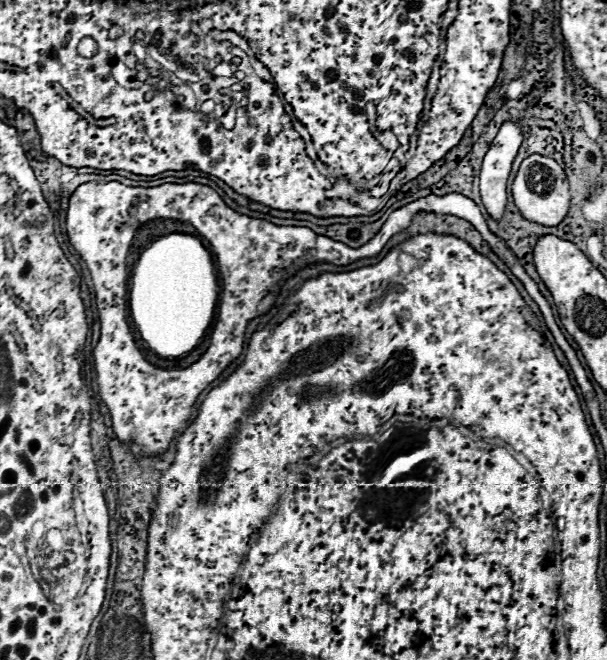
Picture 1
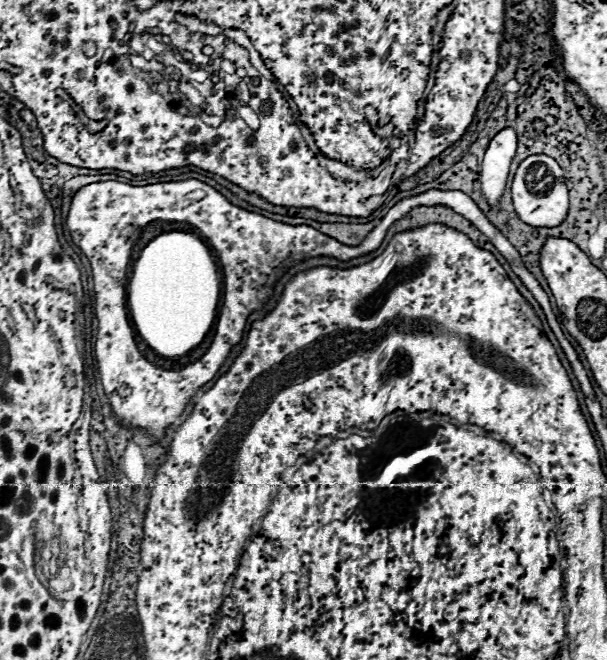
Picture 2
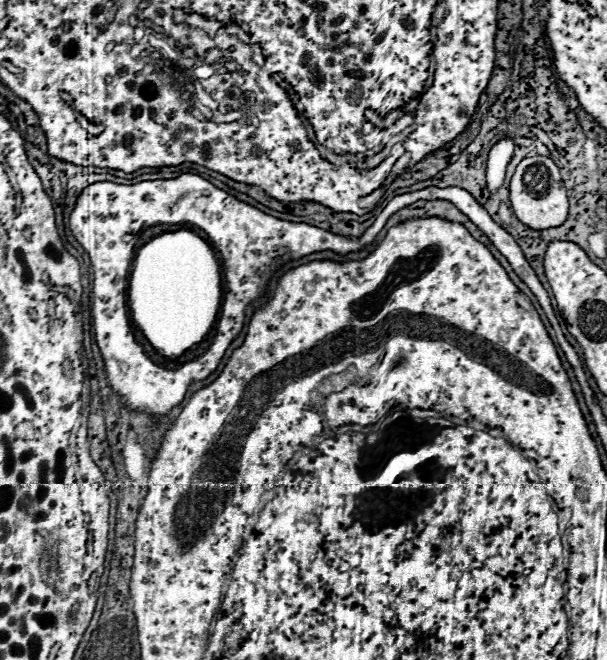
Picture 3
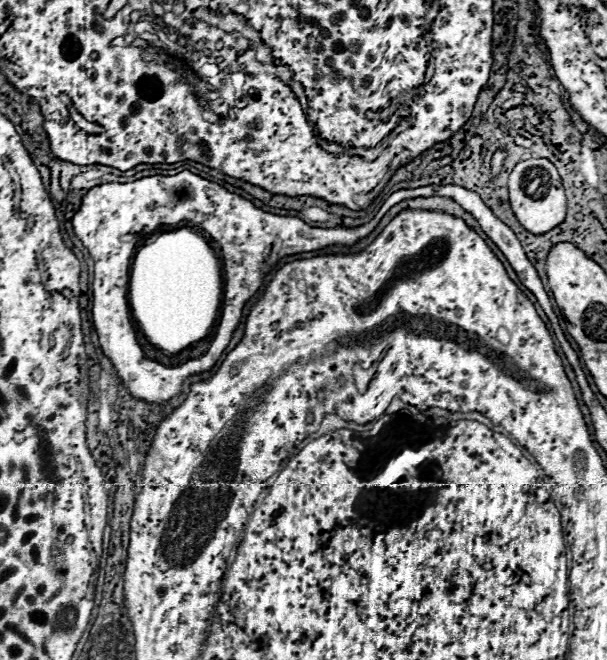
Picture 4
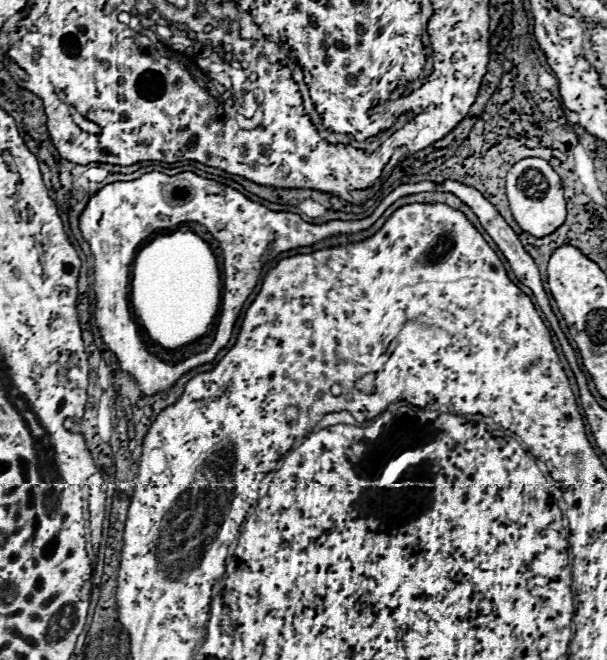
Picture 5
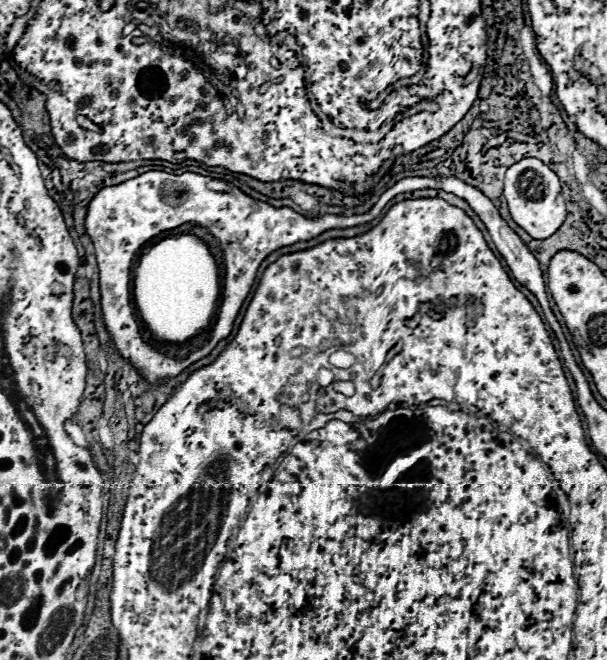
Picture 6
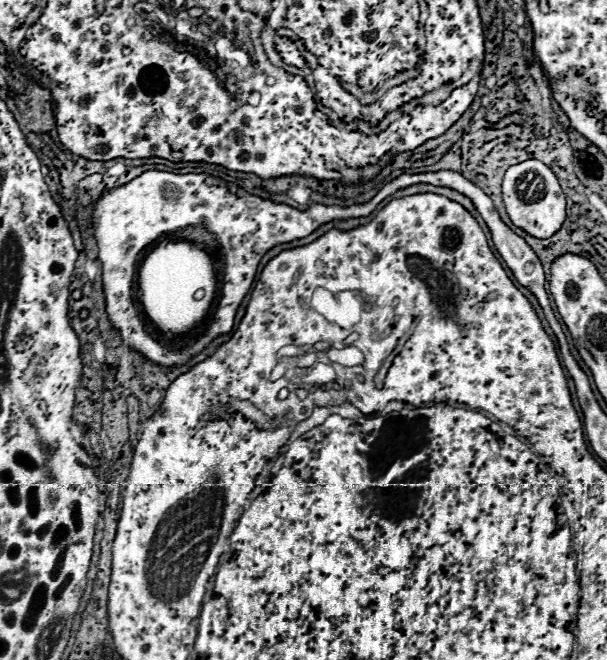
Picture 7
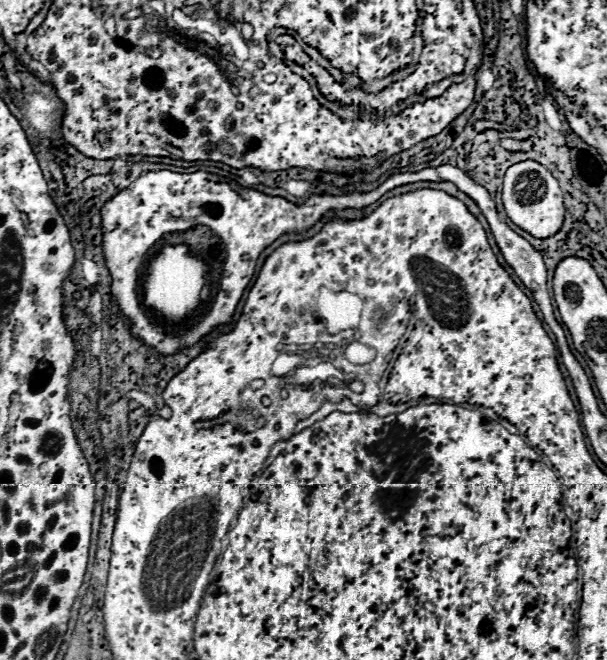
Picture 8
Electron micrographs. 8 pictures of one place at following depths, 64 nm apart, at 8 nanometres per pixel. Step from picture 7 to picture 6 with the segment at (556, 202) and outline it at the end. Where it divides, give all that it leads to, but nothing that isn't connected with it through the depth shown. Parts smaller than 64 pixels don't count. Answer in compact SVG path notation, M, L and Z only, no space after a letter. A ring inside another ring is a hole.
M524 158L508 168L506 180L504 180L504 198L508 202L512 220L520 224L520 228L524 228L530 236L536 236L536 240L544 240L552 236L566 218L564 196L560 192L560 180L538 158Z

